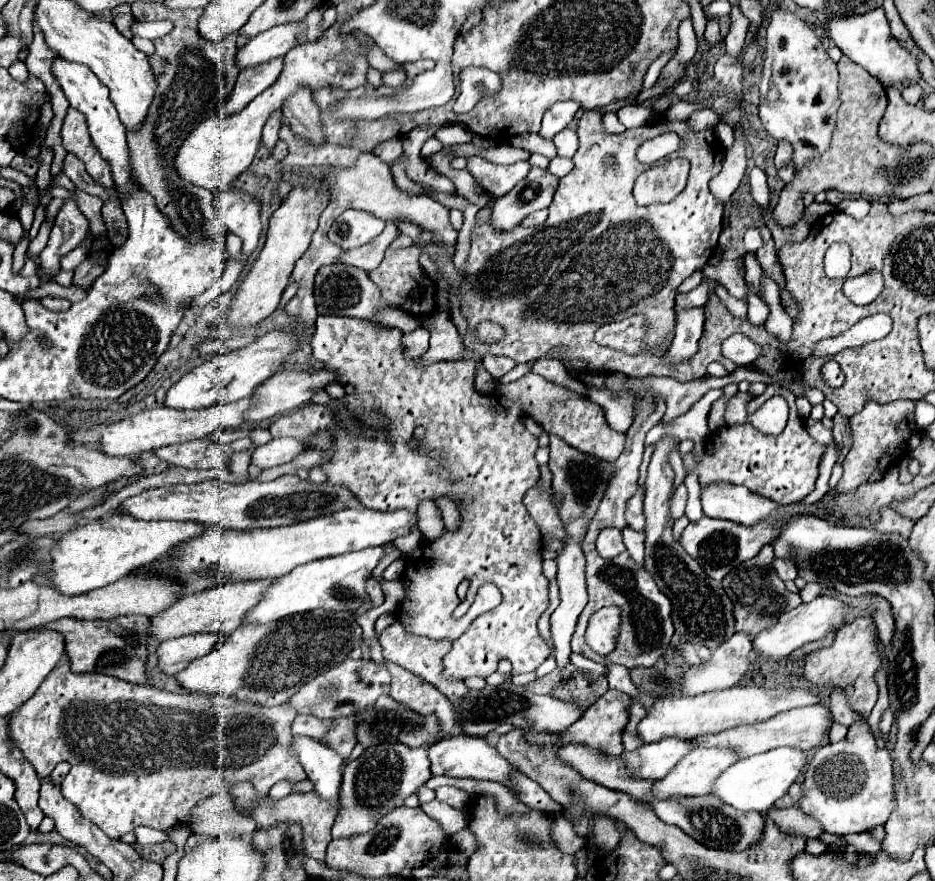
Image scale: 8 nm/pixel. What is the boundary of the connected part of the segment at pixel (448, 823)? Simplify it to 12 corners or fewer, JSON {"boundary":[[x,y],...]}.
{"boundary":[[440,800],[420,808],[440,824],[446,836],[466,828],[468,814]]}

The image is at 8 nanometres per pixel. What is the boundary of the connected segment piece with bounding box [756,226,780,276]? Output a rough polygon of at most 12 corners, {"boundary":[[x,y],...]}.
{"boundary":[[762,228],[764,244],[758,248],[758,258],[762,270],[768,276],[780,272],[772,236],[768,228]]}

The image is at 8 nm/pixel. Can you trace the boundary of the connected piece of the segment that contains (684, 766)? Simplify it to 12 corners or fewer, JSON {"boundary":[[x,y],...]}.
{"boundary":[[694,748],[654,796],[710,794],[738,760],[730,748]]}

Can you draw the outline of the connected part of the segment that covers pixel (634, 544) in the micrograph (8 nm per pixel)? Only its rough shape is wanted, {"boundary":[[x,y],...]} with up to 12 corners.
{"boundary":[[624,528],[624,546],[630,558],[644,566],[645,533]]}

